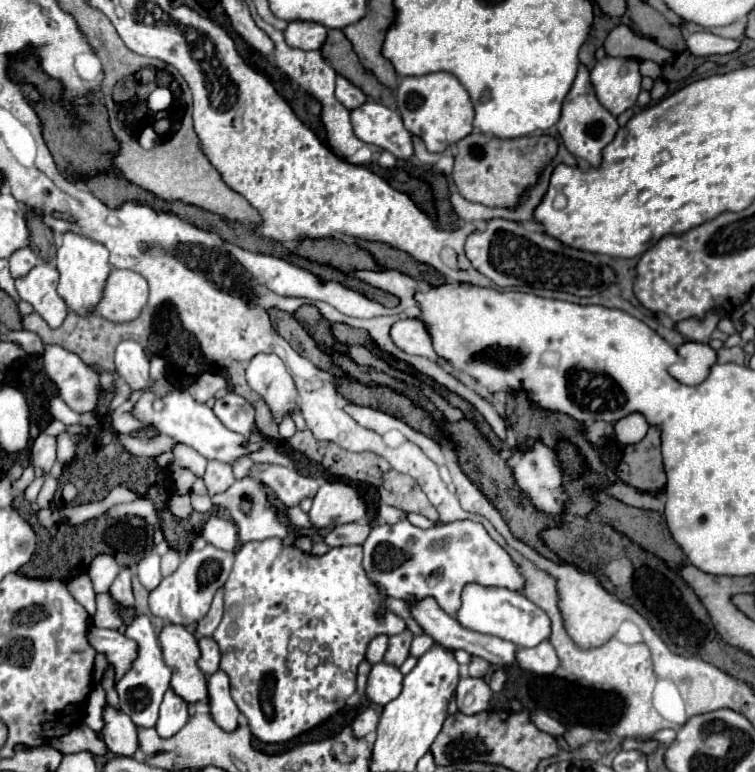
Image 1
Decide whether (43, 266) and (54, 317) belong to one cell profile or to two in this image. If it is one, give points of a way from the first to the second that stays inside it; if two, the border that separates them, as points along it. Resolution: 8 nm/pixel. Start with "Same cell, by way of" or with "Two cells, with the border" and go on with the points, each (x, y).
Same cell, by way of (50, 295)

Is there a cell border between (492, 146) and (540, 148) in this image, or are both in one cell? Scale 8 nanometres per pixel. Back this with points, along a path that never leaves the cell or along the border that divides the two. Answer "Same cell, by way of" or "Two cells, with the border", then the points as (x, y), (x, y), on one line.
Same cell, by way of (514, 157)

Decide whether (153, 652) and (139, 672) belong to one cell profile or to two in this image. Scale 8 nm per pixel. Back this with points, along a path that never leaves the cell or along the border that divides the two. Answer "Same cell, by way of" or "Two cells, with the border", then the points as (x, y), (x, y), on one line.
Same cell, by way of (145, 661)

